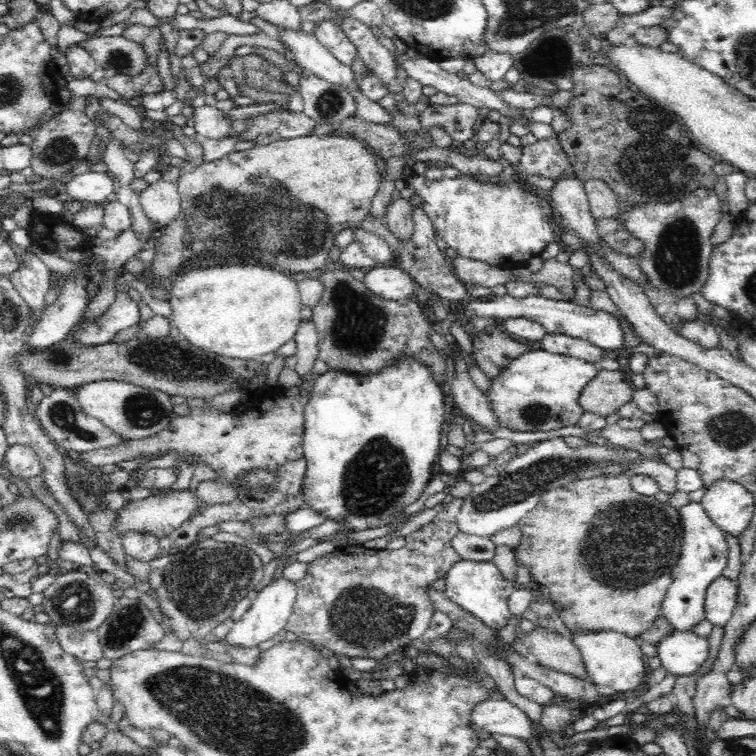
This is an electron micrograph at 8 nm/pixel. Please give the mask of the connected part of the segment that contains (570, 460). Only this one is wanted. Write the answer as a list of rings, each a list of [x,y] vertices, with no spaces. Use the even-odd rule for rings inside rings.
[[[562,436],[540,441],[521,456],[513,456],[496,476],[488,476],[482,484],[473,486],[469,495],[463,498],[464,504],[457,513],[457,527],[464,534],[491,538],[496,532],[517,525],[542,496],[554,488],[600,476],[630,475],[640,462],[642,456],[633,449],[618,451],[592,443],[570,448]]]

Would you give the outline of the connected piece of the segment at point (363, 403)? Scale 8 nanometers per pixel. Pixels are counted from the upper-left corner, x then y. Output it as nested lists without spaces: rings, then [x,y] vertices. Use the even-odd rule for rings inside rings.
[[[405,359],[396,363],[394,367],[380,372],[379,375],[361,377],[360,375],[344,375],[338,371],[328,371],[315,378],[311,395],[304,410],[303,449],[307,468],[302,480],[301,500],[309,510],[316,511],[323,518],[338,520],[344,528],[356,528],[350,532],[358,532],[358,530],[366,530],[366,528],[380,528],[390,524],[394,520],[394,516],[398,516],[408,504],[416,502],[435,476],[434,468],[439,452],[443,450],[442,440],[446,428],[444,392],[441,391],[440,384],[430,375],[430,371],[426,371],[424,365],[418,365],[418,361],[414,361],[414,359]]]

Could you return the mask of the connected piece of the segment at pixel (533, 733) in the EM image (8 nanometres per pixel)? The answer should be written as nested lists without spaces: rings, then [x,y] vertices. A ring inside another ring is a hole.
[[[494,698],[472,708],[472,721],[490,733],[515,736],[529,743],[537,738],[540,727],[536,726],[528,715],[516,708],[509,700]]]

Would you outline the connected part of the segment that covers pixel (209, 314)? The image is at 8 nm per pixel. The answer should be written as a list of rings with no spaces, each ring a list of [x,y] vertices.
[[[228,264],[216,268],[198,268],[176,276],[174,288],[168,296],[171,304],[170,319],[190,344],[218,355],[232,359],[258,360],[261,356],[275,353],[281,346],[292,340],[298,331],[303,303],[297,282],[292,282],[284,270],[270,270],[264,266],[242,266]]]

